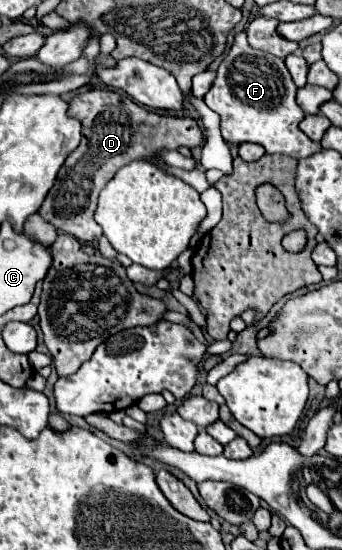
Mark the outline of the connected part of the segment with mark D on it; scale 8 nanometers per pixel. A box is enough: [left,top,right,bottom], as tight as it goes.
[39,88,203,244]

